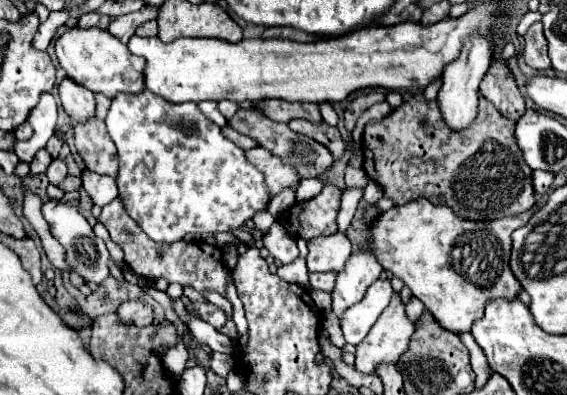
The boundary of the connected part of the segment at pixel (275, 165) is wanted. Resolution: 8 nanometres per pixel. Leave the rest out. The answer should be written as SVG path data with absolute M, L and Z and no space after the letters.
M264 147L250 149L250 151L246 151L246 157L256 169L260 169L266 175L266 185L268 185L268 191L272 193L272 197L276 193L280 193L280 189L286 189L286 187L290 187L294 191L298 189L302 177L296 173L296 169L292 169L292 165L280 161L268 149L264 149Z

